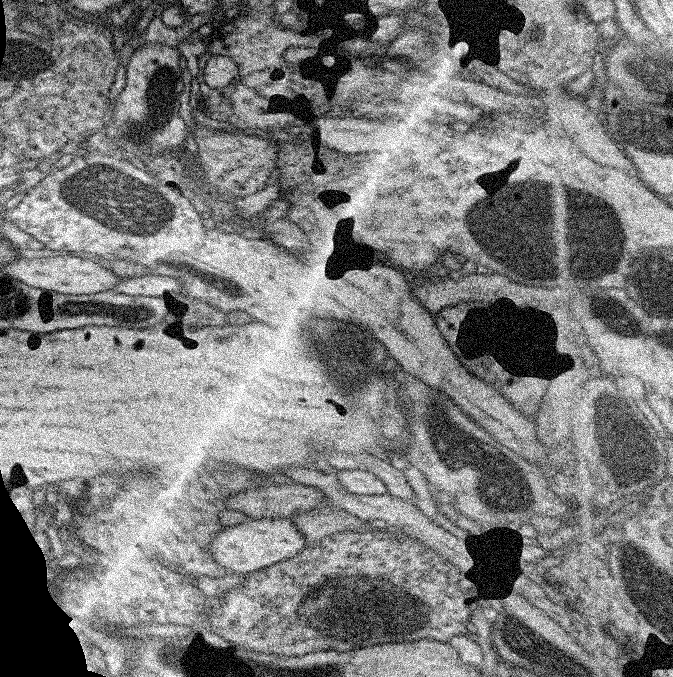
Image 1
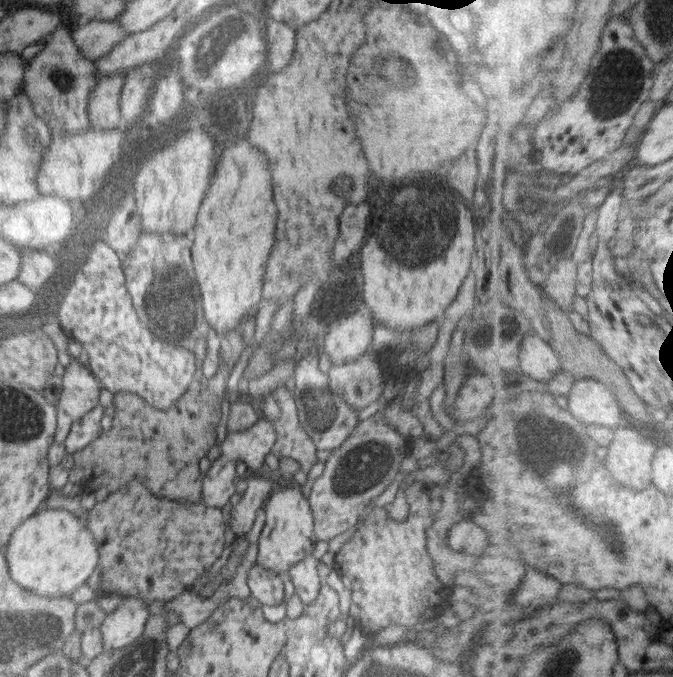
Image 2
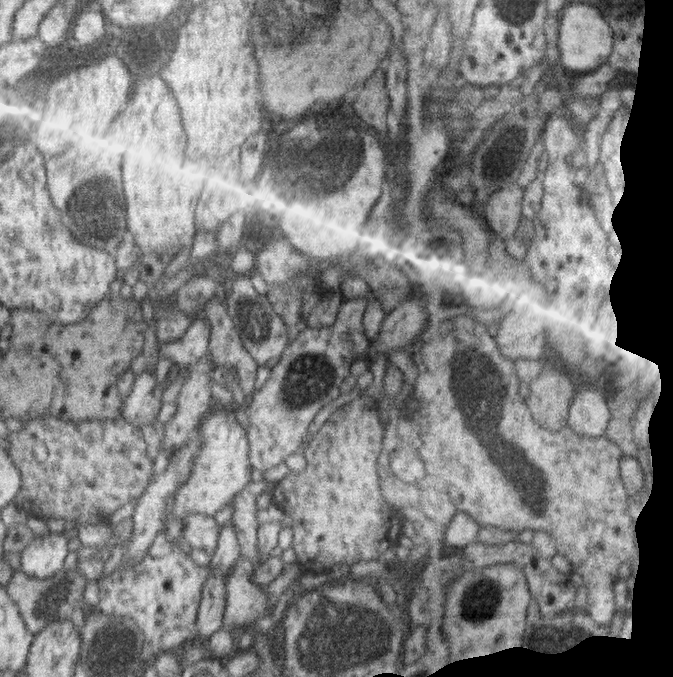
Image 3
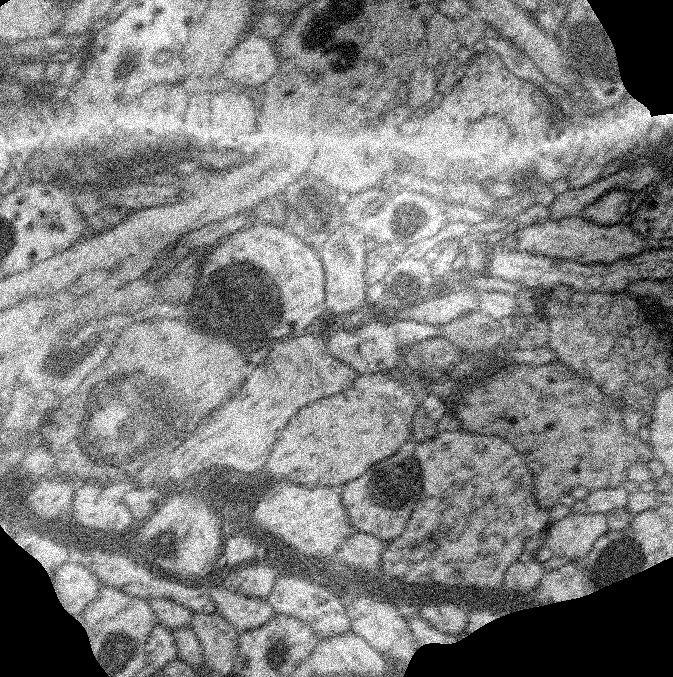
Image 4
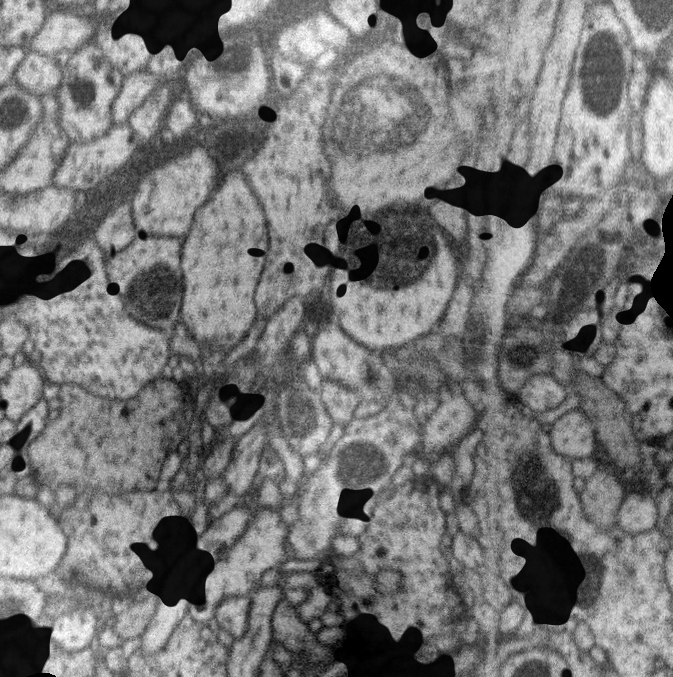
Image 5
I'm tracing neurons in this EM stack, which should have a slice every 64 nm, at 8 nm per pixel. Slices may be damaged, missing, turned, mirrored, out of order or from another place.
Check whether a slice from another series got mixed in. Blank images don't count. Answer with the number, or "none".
1

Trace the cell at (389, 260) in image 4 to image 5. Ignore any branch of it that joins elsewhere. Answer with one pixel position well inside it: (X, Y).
(339, 402)

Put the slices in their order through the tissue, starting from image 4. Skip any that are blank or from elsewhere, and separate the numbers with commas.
4, 5, 3, 2

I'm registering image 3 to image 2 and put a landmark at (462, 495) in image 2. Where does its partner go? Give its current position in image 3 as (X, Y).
(404, 418)

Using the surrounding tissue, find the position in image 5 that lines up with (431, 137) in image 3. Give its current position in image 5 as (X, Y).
(509, 246)

